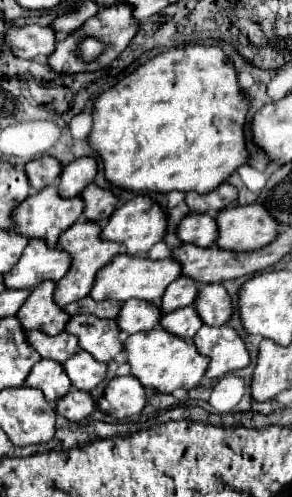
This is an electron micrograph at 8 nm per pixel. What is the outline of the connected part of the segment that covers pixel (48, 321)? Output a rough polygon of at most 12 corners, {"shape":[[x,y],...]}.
{"shape":[[45,280],[17,312],[23,330],[55,336],[69,314],[55,304],[55,282]]}

